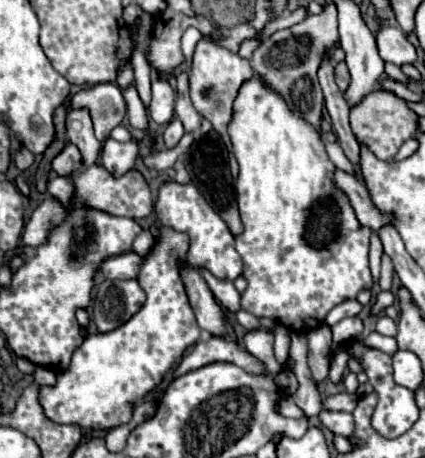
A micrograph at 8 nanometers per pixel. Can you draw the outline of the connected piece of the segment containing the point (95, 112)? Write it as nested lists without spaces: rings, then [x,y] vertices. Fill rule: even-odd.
[[[98,83],[72,97],[72,107],[88,107],[98,141],[106,141],[110,131],[122,123],[126,103],[116,83]]]

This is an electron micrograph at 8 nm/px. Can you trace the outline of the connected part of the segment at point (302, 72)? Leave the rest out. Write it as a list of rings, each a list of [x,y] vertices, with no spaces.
[[[330,1],[322,13],[308,15],[304,21],[270,35],[266,41],[260,43],[260,47],[254,51],[250,59],[254,75],[270,91],[280,95],[292,113],[308,121],[318,131],[322,141],[326,141],[320,129],[322,111],[324,111],[324,95],[322,95],[322,87],[318,83],[316,73],[322,61],[326,59],[326,53],[332,51],[336,43],[338,43],[338,9]]]

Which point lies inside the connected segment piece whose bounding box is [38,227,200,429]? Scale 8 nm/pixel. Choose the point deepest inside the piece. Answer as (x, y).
(109, 372)

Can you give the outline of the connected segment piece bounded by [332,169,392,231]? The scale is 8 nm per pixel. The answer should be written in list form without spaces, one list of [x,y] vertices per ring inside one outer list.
[[[336,169],[332,181],[350,199],[350,205],[352,205],[352,209],[354,209],[354,213],[362,225],[370,227],[372,231],[378,231],[378,227],[382,227],[382,223],[392,221],[390,215],[386,215],[374,207],[367,188],[363,183],[354,179],[350,173]]]

